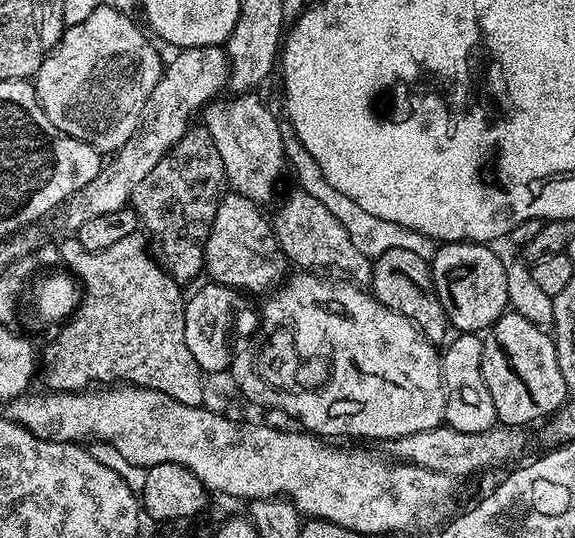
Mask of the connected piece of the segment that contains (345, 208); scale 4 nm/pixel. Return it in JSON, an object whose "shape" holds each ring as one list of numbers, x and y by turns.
{"shape":[[285,117,279,118,278,125,280,137,284,141,286,162,291,168,294,166,298,170,297,186,301,190,307,191,312,197,316,197,316,201,320,201,320,205,324,205,324,209,328,209,328,213,332,213,332,217,336,217,336,221,340,221,340,225,344,225,344,233,348,233,348,237,352,237,352,245,356,245,356,249,360,249,360,253,364,253,373,261,379,259,384,253,388,253,390,249,408,249,408,253,416,253,416,257,427,261,433,260,436,250,435,240,430,239,427,235,422,235,419,231,408,229,404,225,384,221,384,217,375,217,372,213,365,211,361,205,356,205,356,201,344,197,344,193,332,189,332,185,328,185,328,181,320,173,316,161,312,161,312,153,308,153,308,149,304,149,304,145,300,145,300,141,296,138,296,129,292,129,290,120]]}

